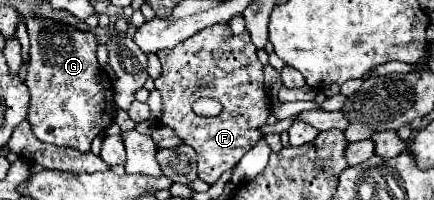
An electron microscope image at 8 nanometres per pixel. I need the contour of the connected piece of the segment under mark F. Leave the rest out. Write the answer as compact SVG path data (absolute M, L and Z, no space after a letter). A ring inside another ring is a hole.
M215 24L193 34L173 50L161 50L157 56L163 64L163 74L155 80L163 98L161 124L173 128L197 152L199 178L215 184L223 172L235 168L243 154L263 138L259 128L267 122L271 110L271 98L263 82L263 64L257 58L249 32L233 34L229 24ZM203 96L223 104L221 116L203 118L193 112L193 102Z

